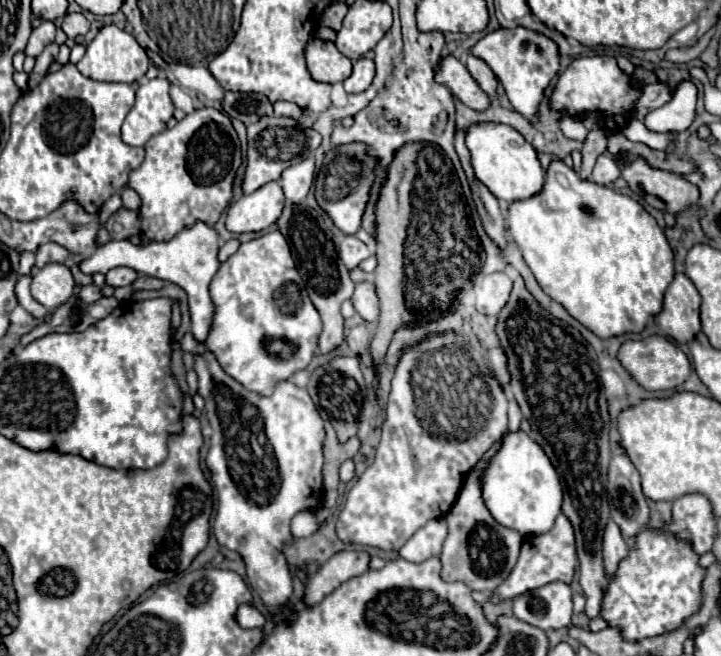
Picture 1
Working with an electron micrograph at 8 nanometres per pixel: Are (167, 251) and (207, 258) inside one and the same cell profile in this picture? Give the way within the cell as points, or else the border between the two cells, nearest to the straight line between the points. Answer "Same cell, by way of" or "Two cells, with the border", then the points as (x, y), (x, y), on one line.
Same cell, by way of (187, 252)

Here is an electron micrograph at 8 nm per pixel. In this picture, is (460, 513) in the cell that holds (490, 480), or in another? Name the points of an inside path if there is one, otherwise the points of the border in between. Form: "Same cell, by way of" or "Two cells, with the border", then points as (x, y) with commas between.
Two cells, with the border (500, 441), (499, 449), (487, 462), (487, 466), (485, 466), (481, 474), (481, 494), (491, 516), (499, 524), (518, 532)

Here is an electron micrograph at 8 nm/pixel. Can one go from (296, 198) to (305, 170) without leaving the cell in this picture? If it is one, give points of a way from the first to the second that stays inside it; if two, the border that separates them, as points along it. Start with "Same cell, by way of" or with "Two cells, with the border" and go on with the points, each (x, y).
Same cell, by way of (294, 182)

